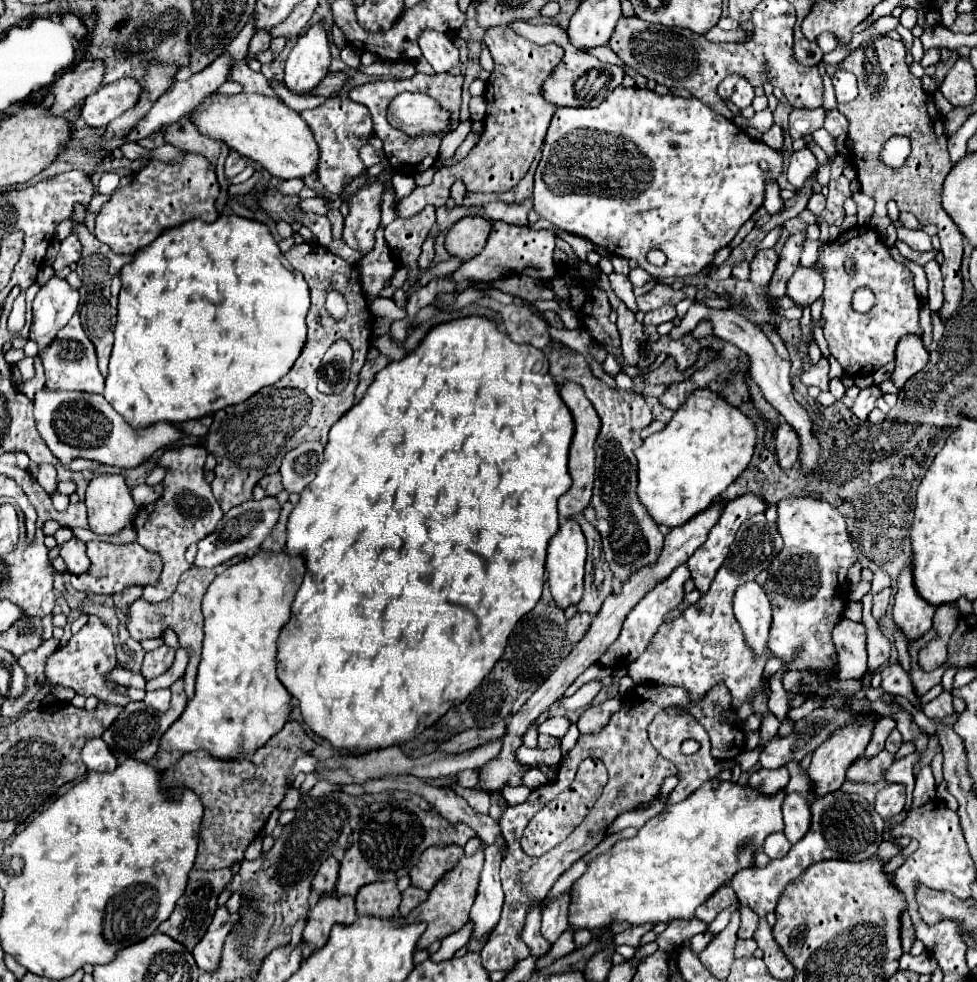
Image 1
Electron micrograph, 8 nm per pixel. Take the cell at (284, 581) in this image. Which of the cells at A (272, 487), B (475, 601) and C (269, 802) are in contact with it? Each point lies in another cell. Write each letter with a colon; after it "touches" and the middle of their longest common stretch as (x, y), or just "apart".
A: apart
B: touches (289, 621)
C: touches (240, 752)

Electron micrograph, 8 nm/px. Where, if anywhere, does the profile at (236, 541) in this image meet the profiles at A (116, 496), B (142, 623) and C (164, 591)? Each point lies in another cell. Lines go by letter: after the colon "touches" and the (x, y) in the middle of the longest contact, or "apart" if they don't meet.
A: apart
B: touches (213, 566)
C: touches (213, 529)

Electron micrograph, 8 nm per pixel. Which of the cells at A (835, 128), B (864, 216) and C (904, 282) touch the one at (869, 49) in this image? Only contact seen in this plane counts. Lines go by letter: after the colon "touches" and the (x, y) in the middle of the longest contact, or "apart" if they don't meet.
A: touches (845, 118)
B: touches (874, 204)
C: touches (873, 228)

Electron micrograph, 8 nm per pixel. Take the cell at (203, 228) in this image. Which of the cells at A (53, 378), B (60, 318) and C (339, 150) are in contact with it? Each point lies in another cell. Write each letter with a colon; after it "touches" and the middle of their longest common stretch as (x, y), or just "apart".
A: touches (104, 384)
B: apart
C: apart

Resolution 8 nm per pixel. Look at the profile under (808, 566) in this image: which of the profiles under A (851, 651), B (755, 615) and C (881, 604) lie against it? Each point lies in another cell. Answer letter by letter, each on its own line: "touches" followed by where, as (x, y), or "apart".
A: touches (833, 644)
B: touches (772, 614)
C: apart

